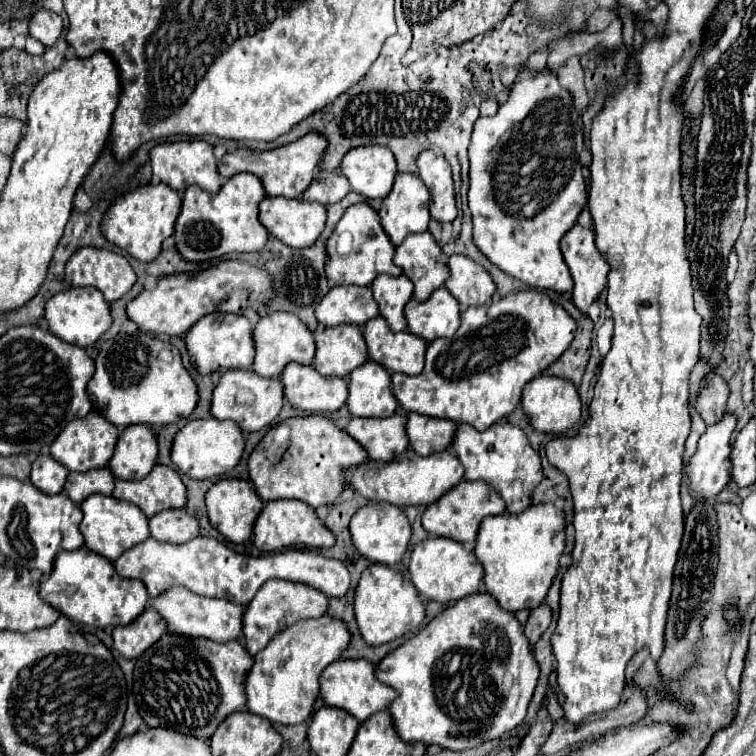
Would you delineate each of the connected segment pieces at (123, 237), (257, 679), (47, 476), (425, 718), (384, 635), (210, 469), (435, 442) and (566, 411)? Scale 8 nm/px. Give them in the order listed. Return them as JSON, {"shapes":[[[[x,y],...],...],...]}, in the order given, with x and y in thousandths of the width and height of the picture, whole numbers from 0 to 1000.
{"shapes":[[[[220,242],[190,245],[153,263],[153,269],[143,276],[138,287],[135,306],[148,324],[167,329],[175,340],[190,348],[198,348],[212,337],[214,319],[230,311],[230,295],[238,284],[238,274],[241,274],[241,261]]],[[[426,813],[421,819],[405,819],[405,821],[394,821],[389,827],[384,827],[381,832],[370,835],[347,861],[341,861],[341,866],[336,866],[336,882],[328,890],[325,898],[325,922],[328,922],[328,938],[344,948],[357,951],[360,956],[370,956],[370,959],[397,959],[402,956],[415,935],[415,927],[423,917],[423,893],[426,888],[450,872],[452,861],[460,856],[466,845],[466,837],[458,827],[458,821],[437,816],[437,813]]],[[[50,602],[50,607],[42,612],[42,628],[40,636],[58,652],[74,655],[82,649],[87,639],[90,620],[82,618],[82,612],[71,610],[66,602]]],[[[630,784],[590,803],[553,840],[521,858],[497,880],[497,893],[500,901],[526,914],[526,922],[516,933],[516,943],[534,980],[561,980],[563,985],[582,985],[585,991],[614,993],[656,978],[693,954],[714,896],[714,882],[683,813],[677,808],[664,808],[651,787]]],[[[495,745],[476,763],[476,771],[471,776],[468,808],[471,808],[476,837],[484,845],[484,851],[505,853],[542,835],[550,835],[563,816],[563,798],[556,792],[553,782],[545,776],[542,766],[534,758],[529,758],[526,753]]],[[[257,554],[246,565],[241,565],[228,589],[228,610],[235,615],[241,626],[254,634],[275,634],[286,628],[296,628],[310,620],[323,599],[323,573],[315,570],[312,560],[278,554]]],[[[540,546],[540,581],[542,591],[553,602],[571,602],[593,594],[601,581],[606,560],[595,560],[590,554],[574,554],[556,546]]],[[[712,496],[701,507],[696,507],[690,517],[690,538],[701,561],[706,562],[712,570],[743,575],[765,560],[770,533],[767,533],[765,515],[757,509],[757,504],[743,499],[730,499],[730,496]]]]}

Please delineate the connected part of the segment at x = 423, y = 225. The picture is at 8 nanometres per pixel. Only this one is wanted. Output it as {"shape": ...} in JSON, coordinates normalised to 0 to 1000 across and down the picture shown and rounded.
{"shape":[[[526,229],[521,250],[505,266],[500,279],[505,303],[521,324],[529,324],[540,308],[566,303],[569,255],[558,237],[545,229]]]}

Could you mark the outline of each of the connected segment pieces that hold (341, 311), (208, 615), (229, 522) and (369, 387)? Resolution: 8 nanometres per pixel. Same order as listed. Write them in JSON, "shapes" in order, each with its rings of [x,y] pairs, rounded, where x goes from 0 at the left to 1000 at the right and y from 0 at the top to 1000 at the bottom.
{"shapes":[[[[450,377],[439,380],[426,401],[418,406],[418,419],[423,430],[442,433],[442,430],[481,430],[487,422],[500,417],[500,403],[492,393],[489,380],[468,380],[468,377]]],[[[225,776],[214,787],[201,795],[201,803],[220,819],[222,835],[246,843],[272,843],[286,851],[302,851],[317,845],[320,840],[320,813],[323,803],[304,798],[299,792],[278,792],[267,787],[257,787],[246,776]]],[[[304,631],[304,634],[294,634],[283,639],[275,647],[272,673],[275,673],[275,684],[283,700],[288,700],[307,718],[323,718],[333,705],[341,679],[347,676],[347,660],[341,660],[341,652],[336,649],[336,642],[331,636]]],[[[487,475],[479,485],[463,493],[460,544],[468,552],[513,552],[524,544],[526,530],[519,520],[516,493]]]]}

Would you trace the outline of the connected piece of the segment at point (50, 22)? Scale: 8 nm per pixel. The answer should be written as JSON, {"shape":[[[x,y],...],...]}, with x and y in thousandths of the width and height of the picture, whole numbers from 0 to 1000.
{"shape":[[[48,15],[37,30],[40,49],[56,54],[61,62],[71,60],[82,44],[82,25],[71,15]]]}

